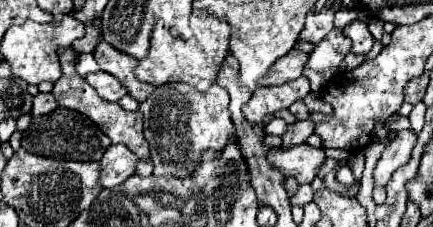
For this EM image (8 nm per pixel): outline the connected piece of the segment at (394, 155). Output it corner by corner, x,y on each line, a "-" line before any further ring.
413,130
397,132
397,136
385,148
383,156
379,158
379,162
375,166
375,172
373,172
375,186
385,186
389,182
389,178
393,176
393,172
409,162
415,144
417,144
417,134

